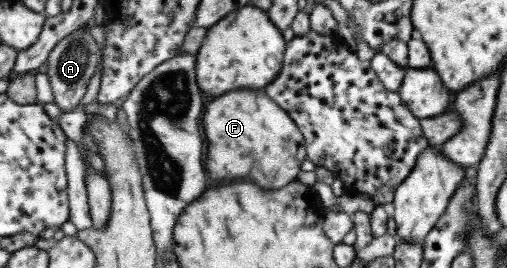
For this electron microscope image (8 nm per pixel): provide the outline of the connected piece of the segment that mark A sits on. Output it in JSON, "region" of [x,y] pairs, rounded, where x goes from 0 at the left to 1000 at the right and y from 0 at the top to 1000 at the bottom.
{"region":[[[178,93],[152,108],[144,127],[130,134],[118,160],[108,168],[107,190],[95,216],[97,302],[105,336],[107,381],[122,418],[140,418],[148,396],[164,373],[172,321],[179,291],[187,284],[195,231],[201,231],[203,187],[187,134],[179,127]]]}

